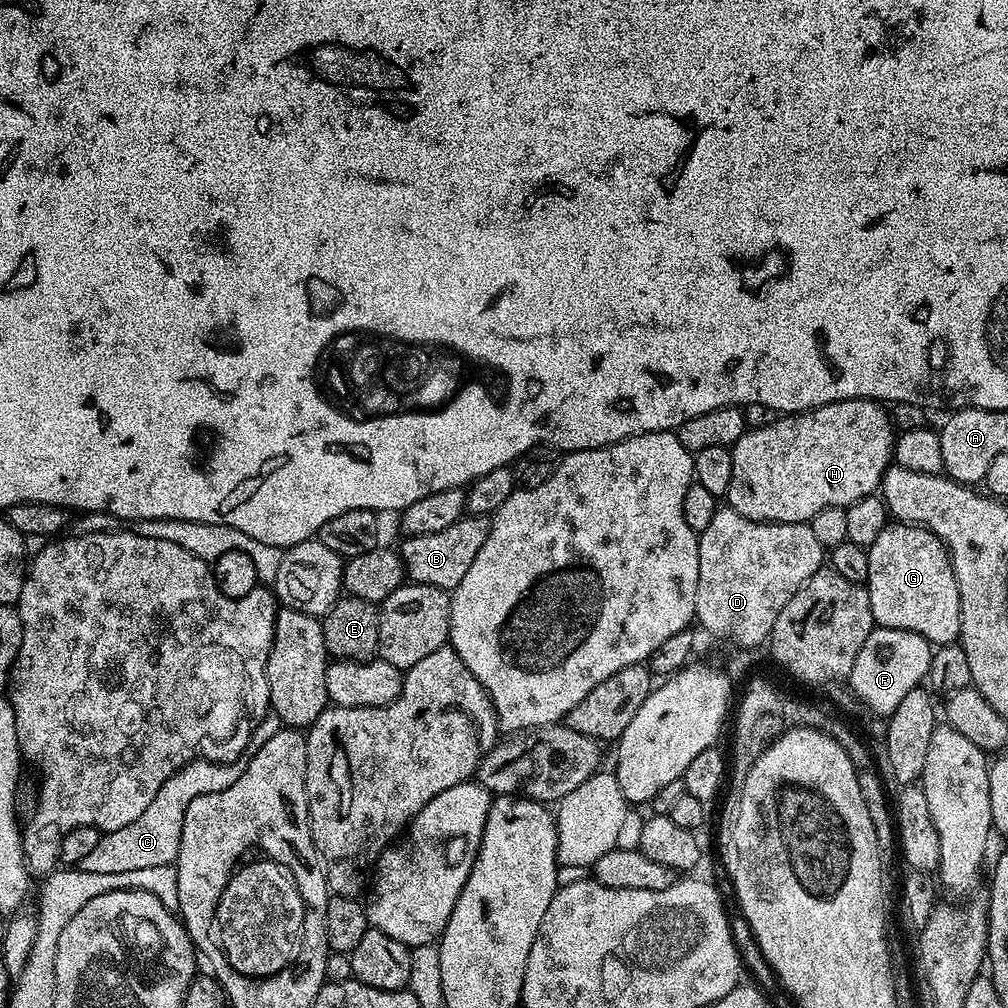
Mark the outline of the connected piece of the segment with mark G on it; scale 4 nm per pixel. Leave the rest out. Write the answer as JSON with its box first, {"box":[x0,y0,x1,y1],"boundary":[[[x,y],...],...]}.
{"box":[866,522,960,646],"boundary":[[[889,522],[866,551],[870,558],[866,587],[870,594],[872,618],[879,627],[922,634],[922,638],[926,638],[933,646],[959,641],[960,595],[958,582],[952,573],[952,557],[947,546],[929,528],[921,528],[918,524]]]}

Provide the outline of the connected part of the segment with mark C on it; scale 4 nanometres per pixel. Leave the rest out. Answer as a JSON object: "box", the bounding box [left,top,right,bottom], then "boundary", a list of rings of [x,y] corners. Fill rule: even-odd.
{"box":[78,758,245,878],"boundary":[[[199,758],[192,760],[186,766],[178,769],[173,776],[166,778],[166,782],[162,782],[162,786],[158,789],[158,794],[154,794],[150,806],[146,806],[146,810],[142,810],[142,814],[138,818],[134,818],[134,822],[130,822],[130,826],[122,826],[122,830],[103,833],[98,846],[94,846],[94,851],[86,854],[86,858],[82,858],[78,867],[90,874],[110,874],[113,878],[120,878],[127,872],[148,872],[151,868],[164,868],[167,864],[168,867],[175,865],[178,846],[182,842],[182,821],[186,819],[186,809],[190,807],[190,802],[194,802],[194,798],[202,798],[202,794],[218,794],[218,790],[226,790],[226,786],[234,786],[234,782],[238,782],[238,778],[242,778],[245,767],[243,759],[227,762]]]}

